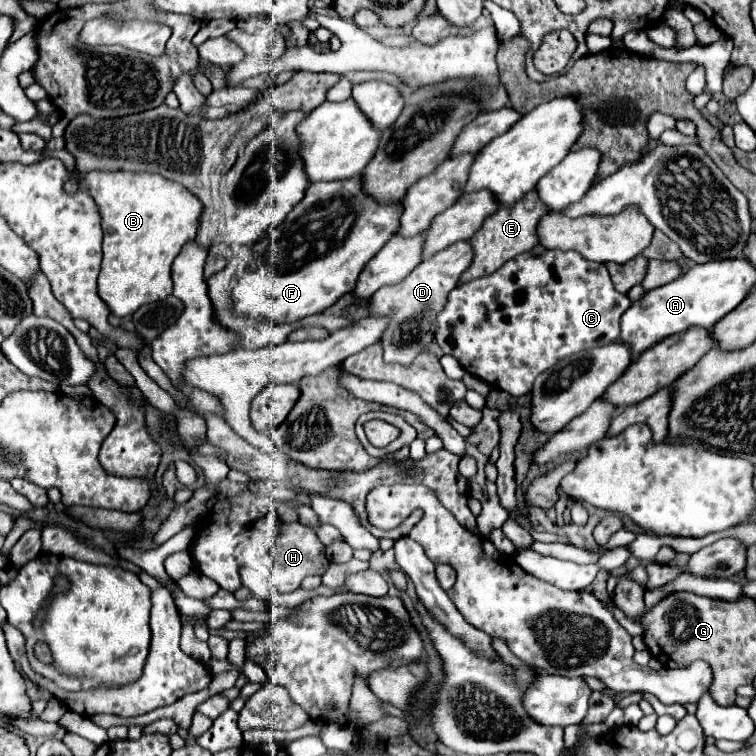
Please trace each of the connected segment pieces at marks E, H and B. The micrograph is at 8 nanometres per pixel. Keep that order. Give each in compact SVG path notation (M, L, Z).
M531 190L527 192L527 196L523 196L523 200L519 200L519 204L511 204L511 208L499 208L493 216L489 216L479 228L479 232L469 240L475 250L475 258L467 272L463 272L461 282L469 282L479 276L489 276L499 270L507 260L535 248L539 244L537 224L545 214L549 214L549 208L539 200L537 192Z
M283 524L283 534L275 540L271 552L269 552L269 566L271 566L271 576L269 576L269 586L271 592L285 594L293 592L301 586L301 580L309 574L323 574L327 570L327 558L325 558L325 546L319 542L319 538L309 530L303 528L301 524Z
M91 170L79 174L81 188L95 200L97 210L101 214L101 228L103 228L103 260L101 260L101 274L99 274L99 296L109 306L111 314L123 318L133 314L143 304L159 302L173 292L171 280L171 264L175 256L179 256L183 244L191 242L199 230L199 216L203 212L203 204L199 198L167 180L155 172L127 172L127 170Z

